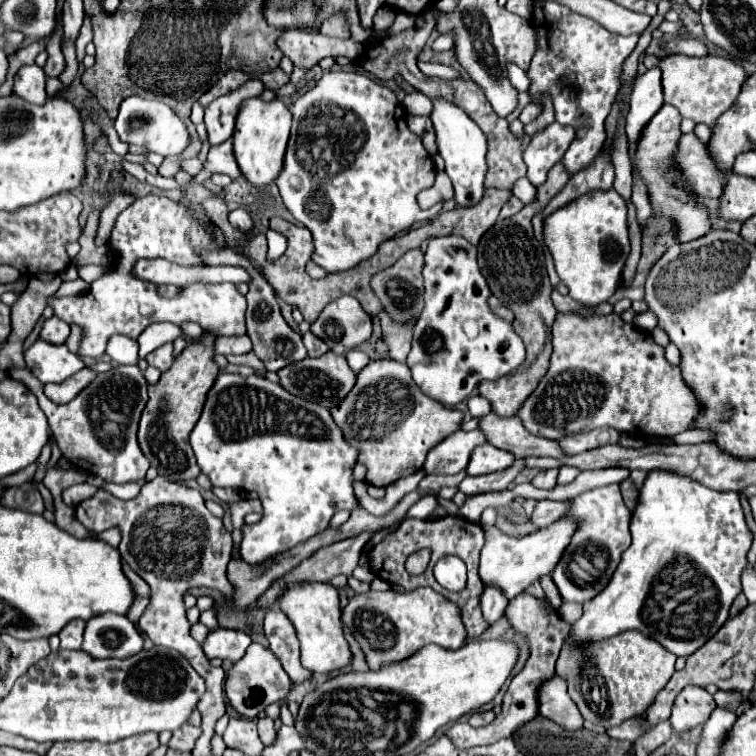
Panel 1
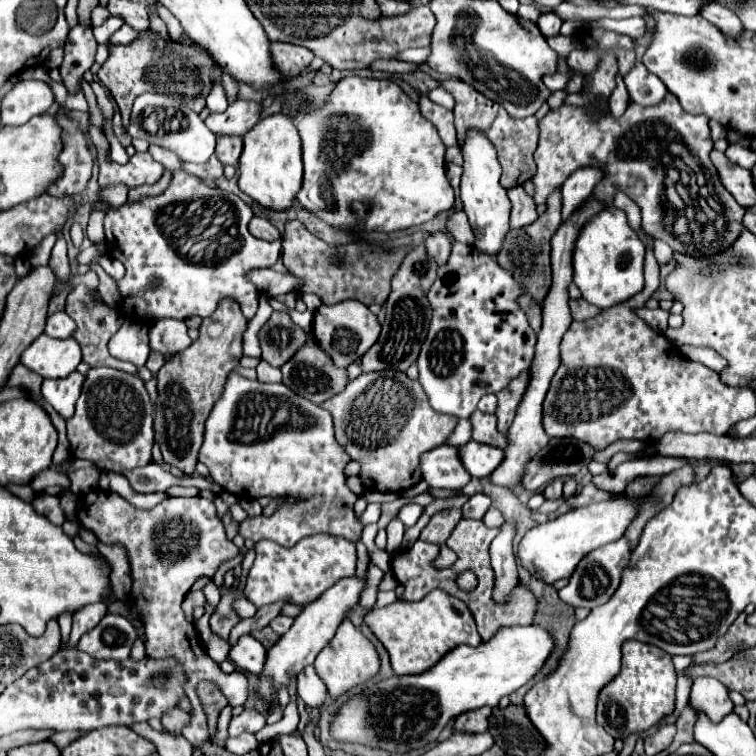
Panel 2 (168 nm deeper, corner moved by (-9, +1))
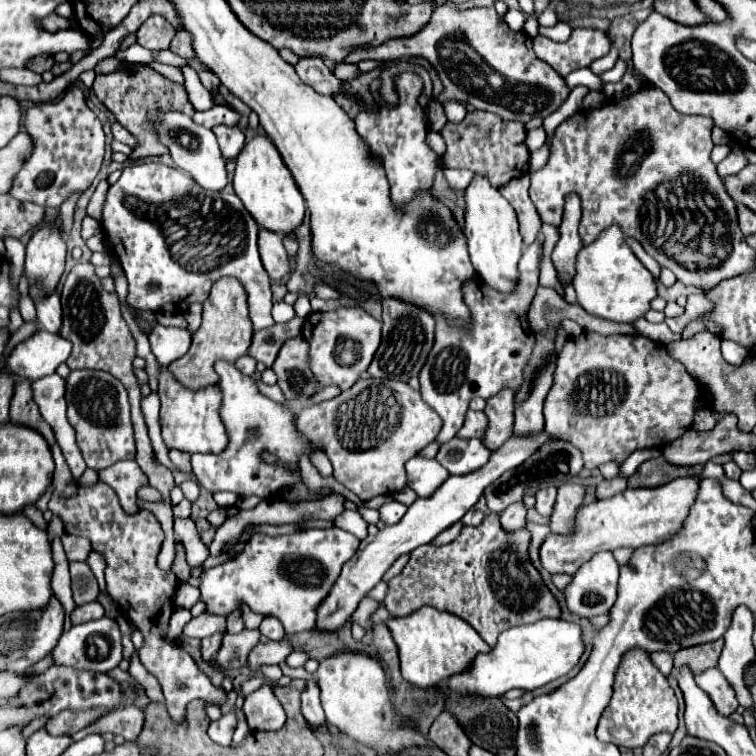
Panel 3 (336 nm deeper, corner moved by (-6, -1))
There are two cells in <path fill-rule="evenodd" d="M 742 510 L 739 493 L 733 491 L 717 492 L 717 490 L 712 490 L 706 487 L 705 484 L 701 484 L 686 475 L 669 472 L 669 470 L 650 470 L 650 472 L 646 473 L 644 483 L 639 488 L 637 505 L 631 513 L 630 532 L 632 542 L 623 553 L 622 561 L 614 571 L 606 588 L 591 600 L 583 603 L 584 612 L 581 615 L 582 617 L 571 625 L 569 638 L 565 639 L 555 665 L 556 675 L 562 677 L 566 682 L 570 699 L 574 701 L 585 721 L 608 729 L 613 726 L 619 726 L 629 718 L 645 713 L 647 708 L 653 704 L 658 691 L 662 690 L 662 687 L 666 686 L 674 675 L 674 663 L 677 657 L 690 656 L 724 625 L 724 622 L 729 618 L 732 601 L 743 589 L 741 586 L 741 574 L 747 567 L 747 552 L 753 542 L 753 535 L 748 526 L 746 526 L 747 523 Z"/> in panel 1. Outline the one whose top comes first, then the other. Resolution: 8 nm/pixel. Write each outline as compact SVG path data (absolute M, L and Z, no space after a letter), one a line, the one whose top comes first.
M650 470L650 472L646 473L644 483L639 488L637 505L631 513L630 532L632 542L623 553L622 561L616 571L614 571L606 588L602 592L599 592L597 596L591 598L591 600L583 603L584 612L581 615L582 617L571 625L569 632L571 643L600 641L610 638L610 636L627 632L627 630L639 630L641 634L646 634L646 636L650 636L650 638L654 638L654 640L660 642L664 648L676 657L688 657L695 650L698 650L724 625L724 622L729 618L732 601L743 589L741 586L741 574L743 574L743 570L747 567L747 552L751 548L753 535L748 526L746 526L747 523L742 510L739 493L733 491L717 492L717 490L712 490L706 487L705 484L701 484L686 475L669 472L669 470Z
M627 630L600 641L571 643L570 638L565 639L555 669L556 675L566 682L570 699L574 701L584 720L608 729L647 711L658 691L662 690L674 675L676 659L674 654L654 638L641 634L639 630Z

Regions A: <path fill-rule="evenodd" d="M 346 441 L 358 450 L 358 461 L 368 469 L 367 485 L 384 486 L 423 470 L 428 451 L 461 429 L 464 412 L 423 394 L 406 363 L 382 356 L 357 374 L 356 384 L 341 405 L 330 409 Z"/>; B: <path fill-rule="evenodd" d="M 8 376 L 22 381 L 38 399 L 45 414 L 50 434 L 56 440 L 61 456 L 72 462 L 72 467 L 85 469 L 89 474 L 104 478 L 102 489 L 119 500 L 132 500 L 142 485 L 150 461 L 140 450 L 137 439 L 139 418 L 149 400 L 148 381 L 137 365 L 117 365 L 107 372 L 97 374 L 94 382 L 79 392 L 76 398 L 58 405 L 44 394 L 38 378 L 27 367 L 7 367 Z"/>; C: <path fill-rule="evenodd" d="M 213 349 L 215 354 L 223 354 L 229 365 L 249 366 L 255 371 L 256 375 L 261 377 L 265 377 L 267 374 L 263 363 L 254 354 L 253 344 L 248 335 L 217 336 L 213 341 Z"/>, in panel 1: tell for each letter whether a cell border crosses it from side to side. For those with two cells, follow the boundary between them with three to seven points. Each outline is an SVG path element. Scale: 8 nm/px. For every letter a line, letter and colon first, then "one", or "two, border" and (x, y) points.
A: one
B: two, border (143, 479), (128, 483), (105, 482)
C: two, border (252, 351), (238, 354), (225, 356)

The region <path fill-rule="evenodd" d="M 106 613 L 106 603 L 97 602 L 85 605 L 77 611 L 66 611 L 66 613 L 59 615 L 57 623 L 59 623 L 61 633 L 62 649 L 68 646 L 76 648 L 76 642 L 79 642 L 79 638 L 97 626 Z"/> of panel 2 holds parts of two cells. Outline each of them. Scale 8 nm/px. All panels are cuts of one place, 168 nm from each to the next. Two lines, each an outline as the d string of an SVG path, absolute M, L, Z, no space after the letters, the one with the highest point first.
M105 602L91 603L73 613L73 627L71 628L68 646L76 648L76 642L79 642L79 638L97 626L99 621L103 619L103 616L107 613L107 606Z
M66 611L66 613L62 613L57 618L58 619L57 623L59 623L59 629L60 629L59 631L61 633L61 643L63 644L62 649L68 647L68 641L71 635L70 632L71 632L71 628L73 627L72 624L73 614L74 614L73 612Z

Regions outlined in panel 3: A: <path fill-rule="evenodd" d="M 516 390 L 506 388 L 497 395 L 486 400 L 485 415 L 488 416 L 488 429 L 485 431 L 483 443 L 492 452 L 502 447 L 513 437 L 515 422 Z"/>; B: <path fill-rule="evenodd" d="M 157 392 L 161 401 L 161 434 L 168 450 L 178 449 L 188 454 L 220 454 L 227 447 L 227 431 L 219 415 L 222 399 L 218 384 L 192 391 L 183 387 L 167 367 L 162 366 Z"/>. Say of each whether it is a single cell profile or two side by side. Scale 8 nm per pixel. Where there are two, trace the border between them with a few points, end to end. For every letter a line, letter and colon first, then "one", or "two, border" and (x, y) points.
A: one
B: one

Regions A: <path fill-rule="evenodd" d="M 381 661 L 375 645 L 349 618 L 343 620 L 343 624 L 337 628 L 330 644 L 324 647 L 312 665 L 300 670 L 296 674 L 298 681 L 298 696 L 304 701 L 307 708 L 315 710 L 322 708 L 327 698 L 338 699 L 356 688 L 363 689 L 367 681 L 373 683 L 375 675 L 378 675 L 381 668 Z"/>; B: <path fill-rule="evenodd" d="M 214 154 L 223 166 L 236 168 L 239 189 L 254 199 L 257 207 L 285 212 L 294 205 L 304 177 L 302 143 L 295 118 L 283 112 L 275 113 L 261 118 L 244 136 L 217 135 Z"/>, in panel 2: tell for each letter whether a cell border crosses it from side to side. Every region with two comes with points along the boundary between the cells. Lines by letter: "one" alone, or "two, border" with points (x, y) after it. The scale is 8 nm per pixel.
A: two, border (312, 663), (316, 673), (325, 685), (328, 697)
B: two, border (242, 136), (242, 147), (236, 167)

